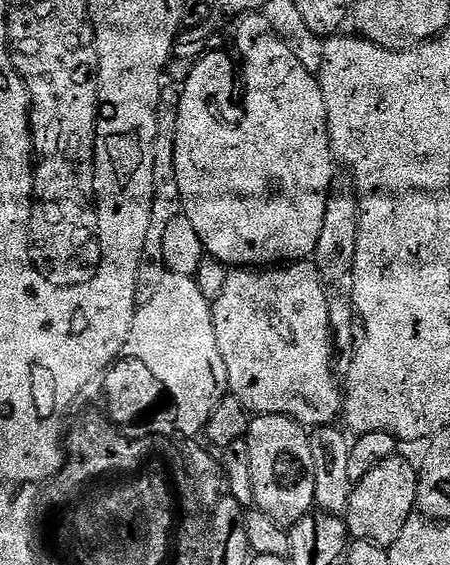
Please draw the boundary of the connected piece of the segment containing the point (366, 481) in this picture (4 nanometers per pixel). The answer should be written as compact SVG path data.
M398 454L389 456L355 483L354 492L344 513L346 527L354 540L367 540L389 549L390 544L400 538L404 522L408 522L408 518L415 515L419 469L415 465L413 468L408 461L401 460L400 457Z

